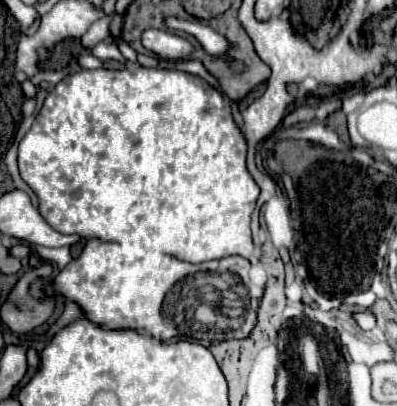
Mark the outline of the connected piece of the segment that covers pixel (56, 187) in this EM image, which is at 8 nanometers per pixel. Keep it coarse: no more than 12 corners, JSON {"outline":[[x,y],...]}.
{"outline":[[79,70],[19,142],[61,234],[257,264],[229,102]]}

